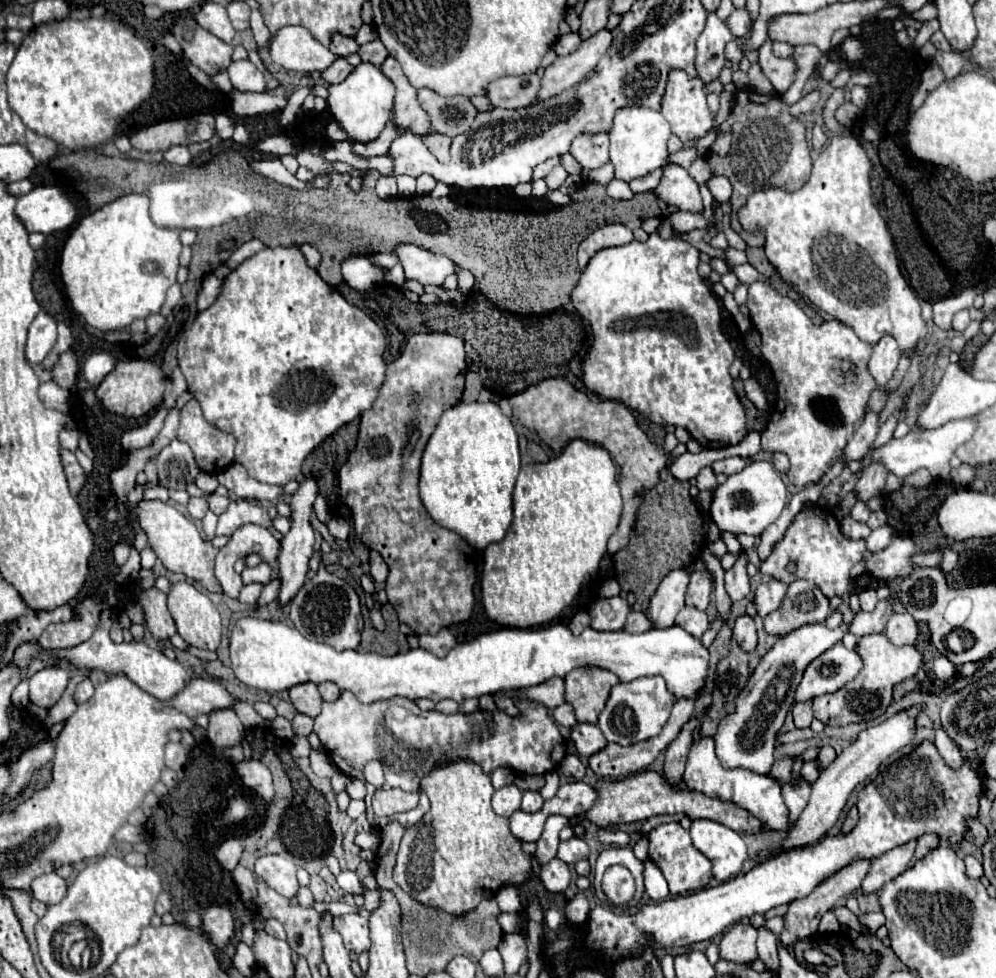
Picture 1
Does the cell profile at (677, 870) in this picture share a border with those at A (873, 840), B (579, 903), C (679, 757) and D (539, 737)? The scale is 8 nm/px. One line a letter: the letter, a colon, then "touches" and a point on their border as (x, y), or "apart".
A: touches (689, 892)
B: apart
C: apart
D: apart

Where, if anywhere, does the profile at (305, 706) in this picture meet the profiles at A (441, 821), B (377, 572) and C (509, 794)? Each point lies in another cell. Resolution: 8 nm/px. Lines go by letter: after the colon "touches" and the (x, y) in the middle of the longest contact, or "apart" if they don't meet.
A: apart
B: apart
C: apart

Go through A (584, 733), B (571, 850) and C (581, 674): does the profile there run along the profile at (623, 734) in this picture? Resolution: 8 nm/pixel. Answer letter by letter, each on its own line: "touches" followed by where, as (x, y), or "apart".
A: touches (602, 732)
B: apart
C: touches (606, 702)

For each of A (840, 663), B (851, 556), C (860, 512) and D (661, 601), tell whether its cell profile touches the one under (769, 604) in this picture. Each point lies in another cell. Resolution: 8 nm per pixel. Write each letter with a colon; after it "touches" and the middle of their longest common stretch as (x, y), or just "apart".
A: apart
B: touches (778, 579)
C: apart
D: apart

